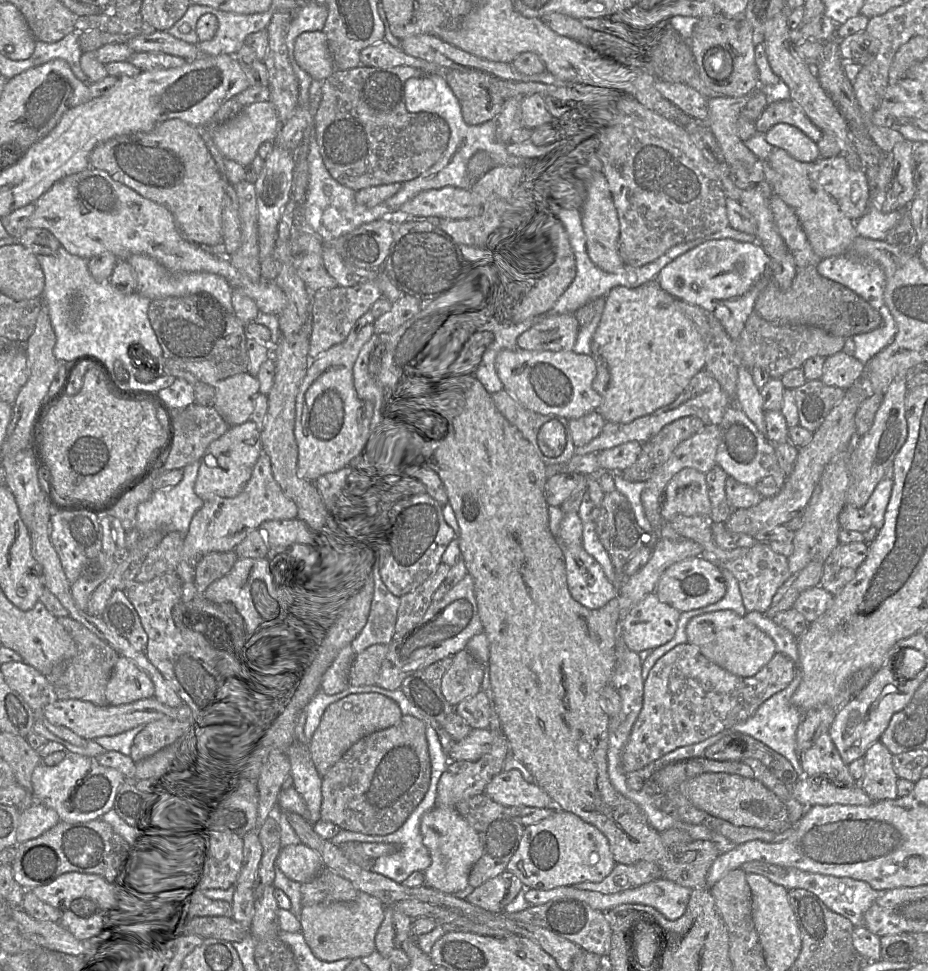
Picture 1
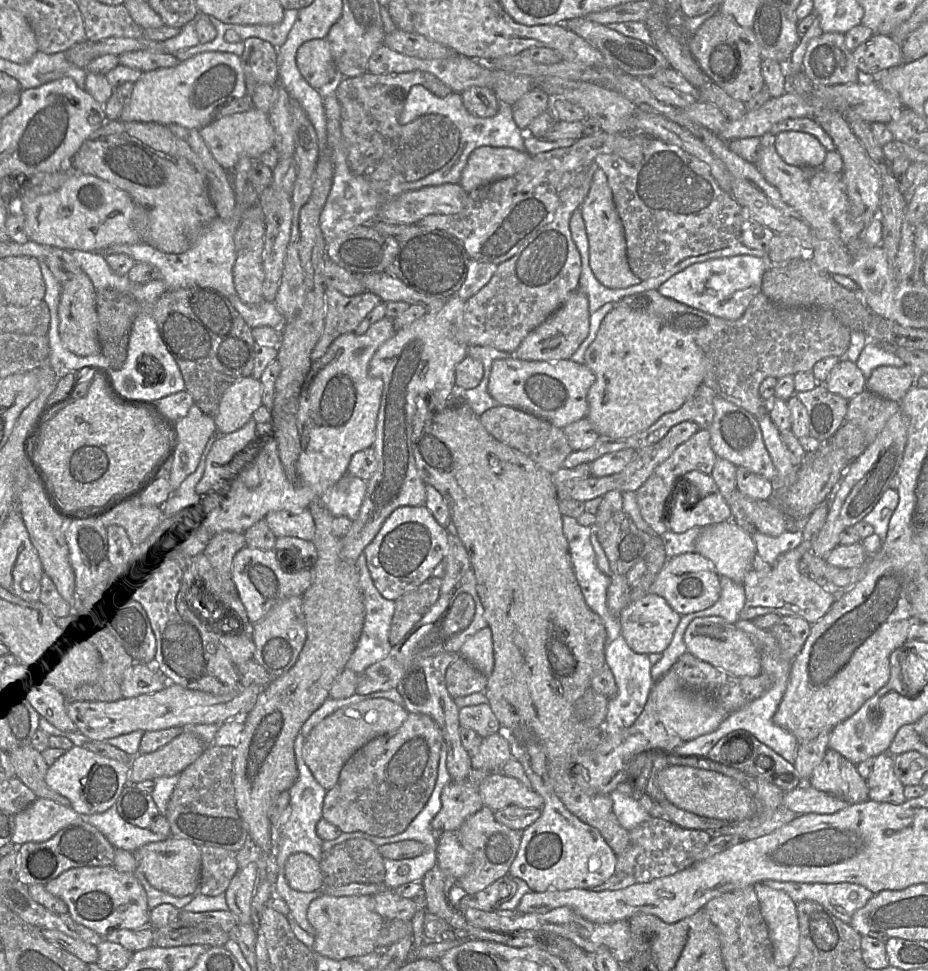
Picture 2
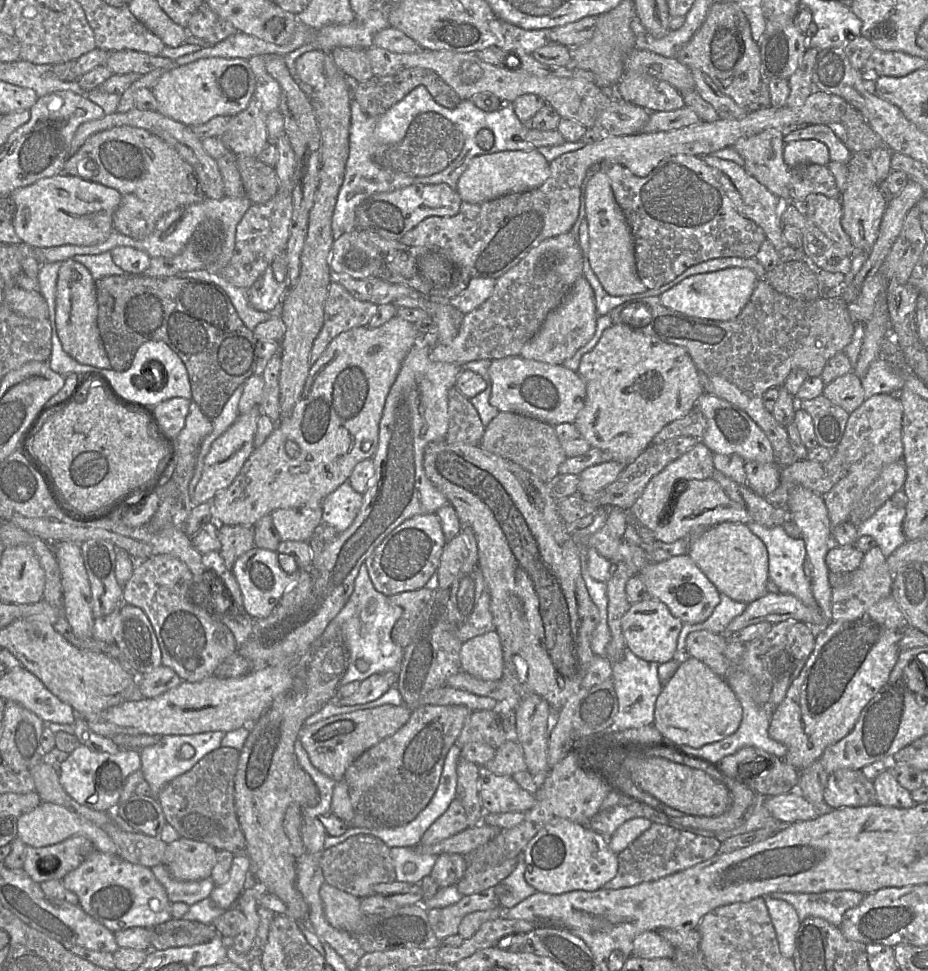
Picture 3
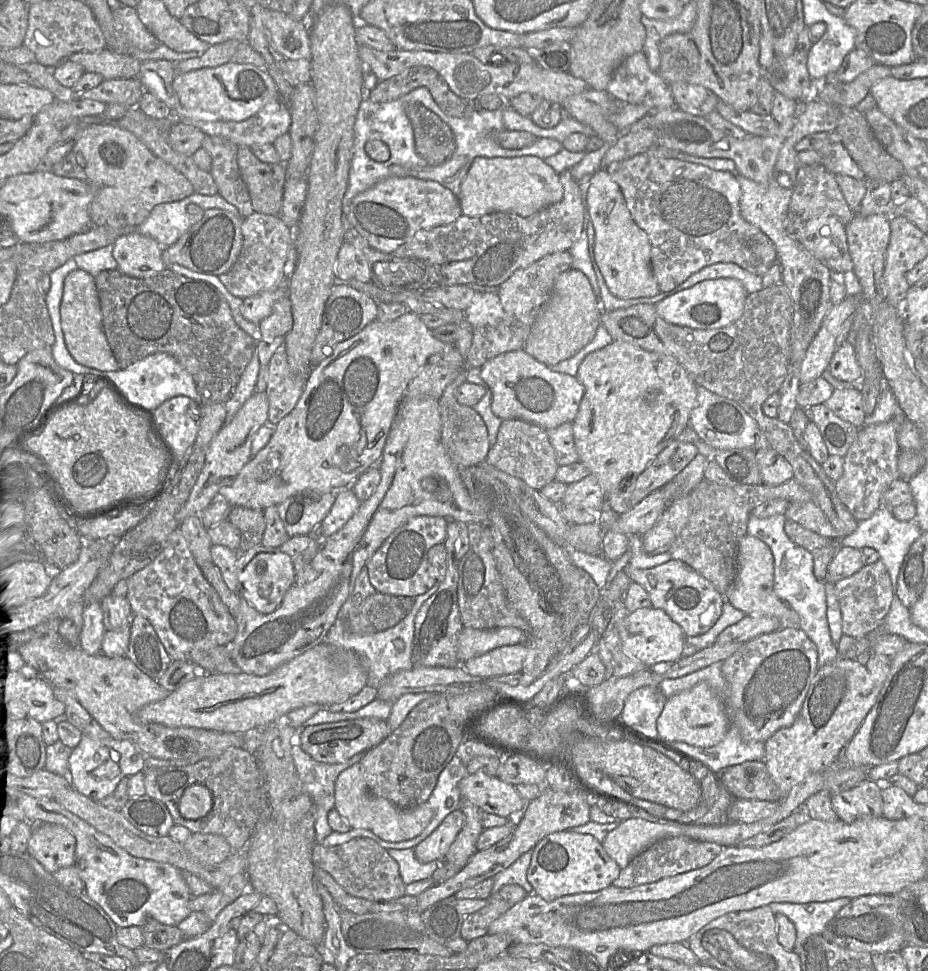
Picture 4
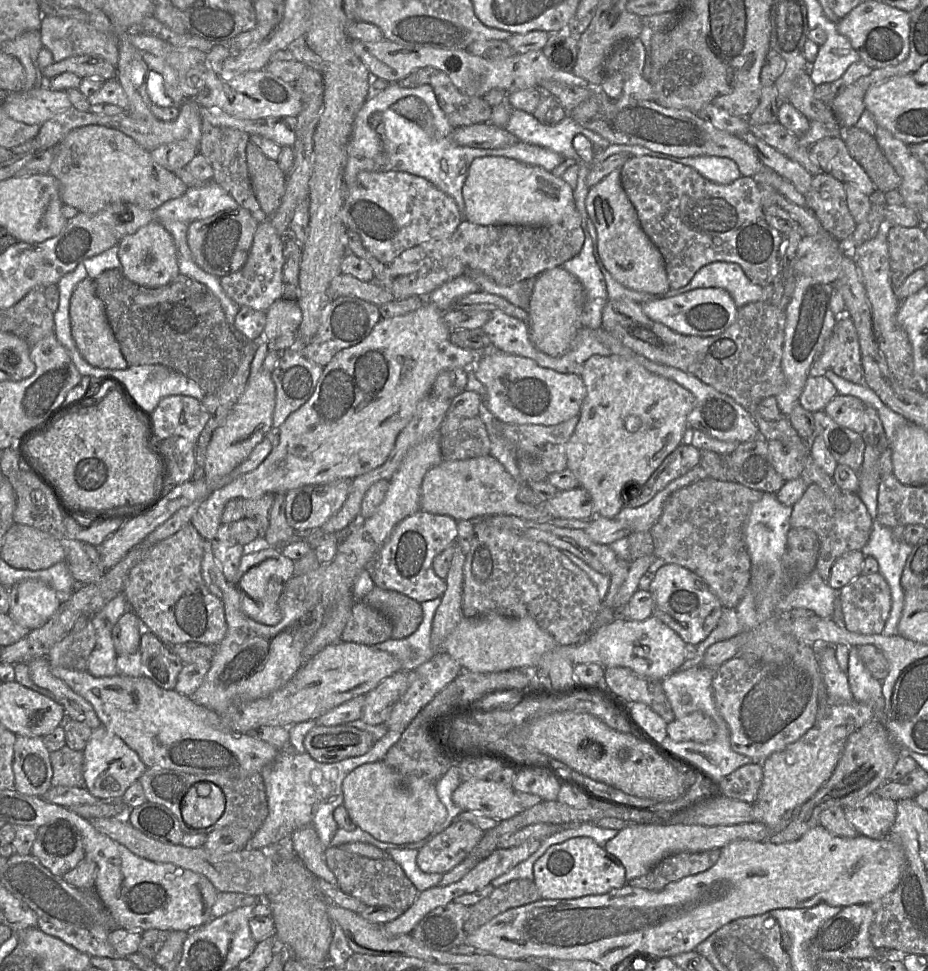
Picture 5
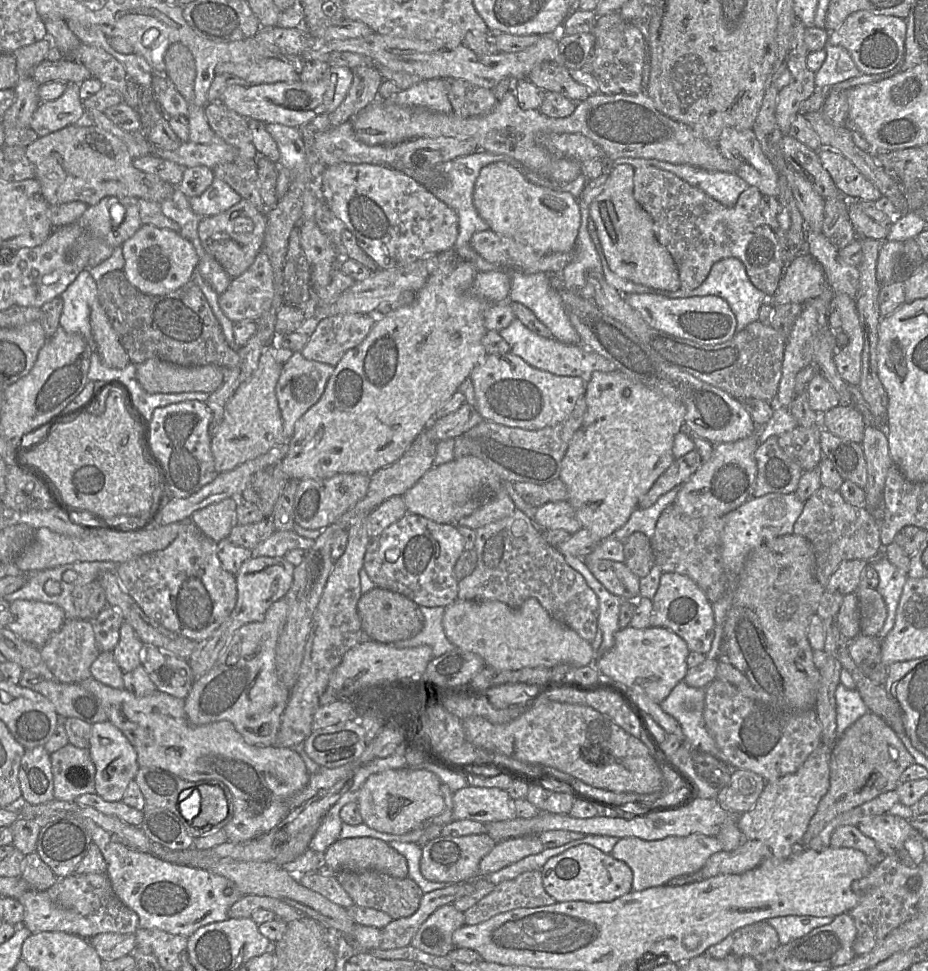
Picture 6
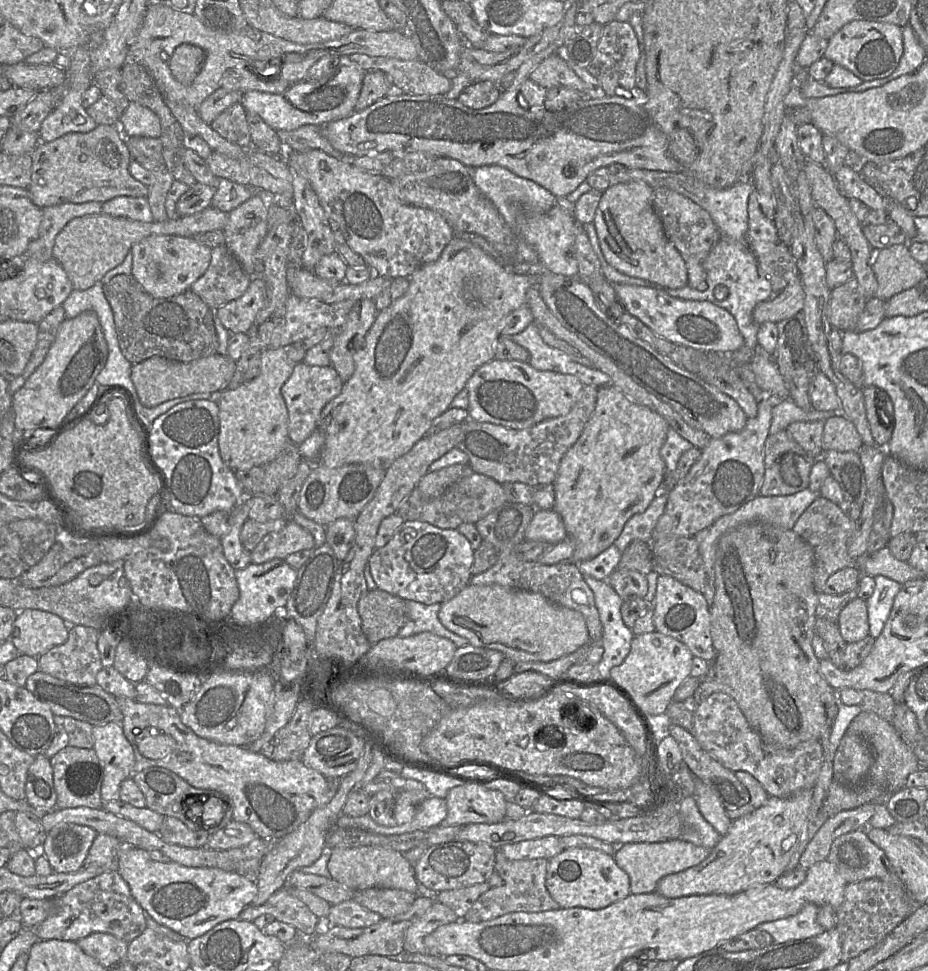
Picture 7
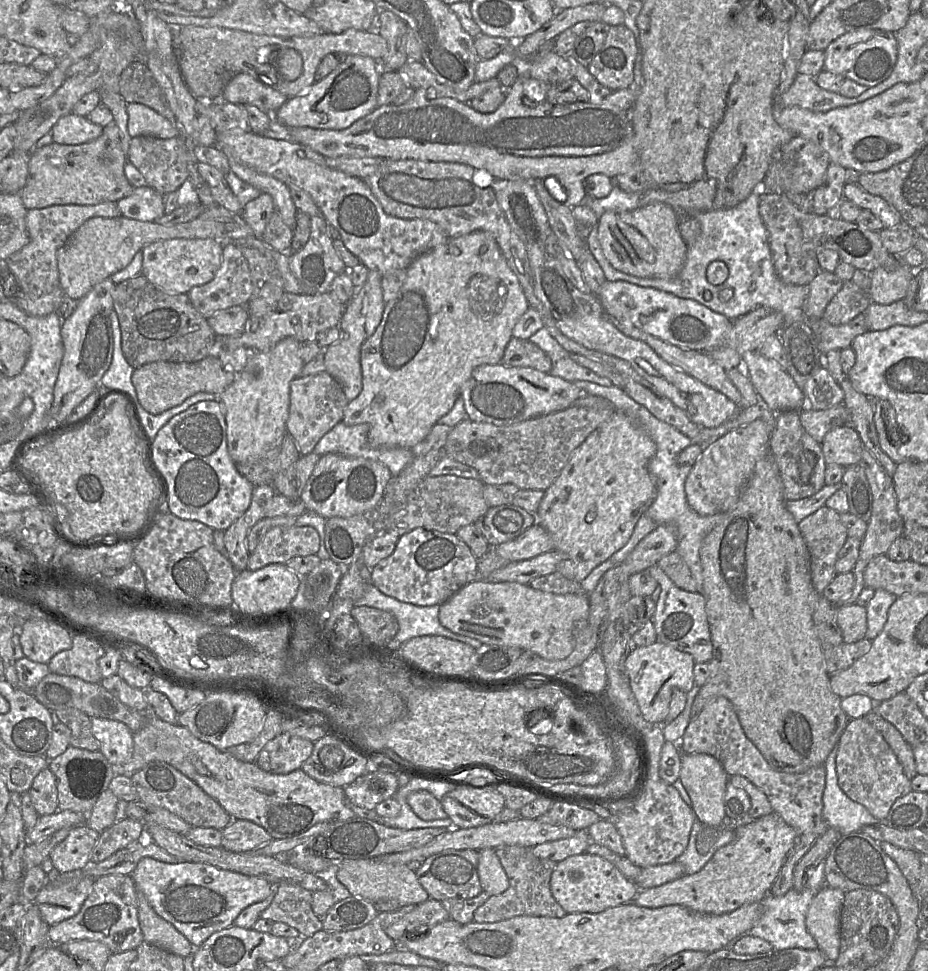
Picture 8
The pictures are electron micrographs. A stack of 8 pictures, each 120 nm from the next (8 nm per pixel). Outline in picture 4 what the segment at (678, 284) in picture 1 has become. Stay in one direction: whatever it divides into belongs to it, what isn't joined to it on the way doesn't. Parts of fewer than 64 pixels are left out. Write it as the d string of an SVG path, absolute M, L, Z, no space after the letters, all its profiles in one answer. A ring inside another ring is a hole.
M734 278L705 280L676 292L655 305L657 314L666 322L694 329L717 329L737 321L743 312L748 293L742 283Z

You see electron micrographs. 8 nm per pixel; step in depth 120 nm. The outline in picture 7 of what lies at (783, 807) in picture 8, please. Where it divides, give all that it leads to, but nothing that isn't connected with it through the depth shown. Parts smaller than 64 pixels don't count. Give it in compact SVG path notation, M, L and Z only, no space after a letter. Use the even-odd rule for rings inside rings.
M722 692L712 693L698 705L690 732L699 745L723 766L733 772L748 772L771 797L786 798L802 790L812 789L823 763L823 749L817 739L803 741L789 749L765 744L748 724L736 701Z

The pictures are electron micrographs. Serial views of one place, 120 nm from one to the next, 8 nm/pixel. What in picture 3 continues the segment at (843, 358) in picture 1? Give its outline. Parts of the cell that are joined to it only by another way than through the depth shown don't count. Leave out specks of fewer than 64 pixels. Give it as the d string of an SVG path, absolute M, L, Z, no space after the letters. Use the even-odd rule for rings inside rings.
M854 370L825 385L823 394L849 414L865 400L863 384Z

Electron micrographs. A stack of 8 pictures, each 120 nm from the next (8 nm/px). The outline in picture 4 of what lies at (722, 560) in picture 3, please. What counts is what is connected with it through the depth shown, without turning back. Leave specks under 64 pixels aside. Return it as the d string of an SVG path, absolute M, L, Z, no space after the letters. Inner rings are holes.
M745 535L739 542L736 554L736 578L725 594L725 600L745 615L767 615L779 620L780 627L800 628L799 615L774 592L774 558L770 547L762 540Z

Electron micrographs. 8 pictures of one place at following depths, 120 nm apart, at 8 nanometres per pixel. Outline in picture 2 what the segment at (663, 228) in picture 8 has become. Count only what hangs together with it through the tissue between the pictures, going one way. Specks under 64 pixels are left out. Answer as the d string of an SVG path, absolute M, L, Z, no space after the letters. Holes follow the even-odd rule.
M601 169L596 170L589 192L579 211L583 217L587 232L589 245L589 265L596 279L603 286L610 289L624 289L640 283L641 280L633 274L629 267L624 228L614 204L612 191L609 187L607 176Z

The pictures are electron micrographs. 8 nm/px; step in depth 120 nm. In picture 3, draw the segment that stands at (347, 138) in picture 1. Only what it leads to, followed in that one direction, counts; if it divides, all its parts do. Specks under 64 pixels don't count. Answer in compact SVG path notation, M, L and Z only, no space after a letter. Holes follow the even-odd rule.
M420 67L404 69L387 76L373 75L367 81L352 85L352 98L359 103L361 109L368 116L378 118L417 86L424 86L435 102L445 108L453 109L462 101L435 72ZM435 112L416 115L403 140L396 144L379 144L373 161L381 168L402 172L410 176L430 176L445 169L462 150L464 137L458 127Z

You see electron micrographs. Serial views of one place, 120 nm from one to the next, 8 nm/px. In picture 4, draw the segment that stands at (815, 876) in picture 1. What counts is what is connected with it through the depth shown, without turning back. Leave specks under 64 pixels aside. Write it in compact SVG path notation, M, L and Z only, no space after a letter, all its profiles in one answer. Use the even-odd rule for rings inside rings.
M838 898L824 902L771 903L768 905L774 915L783 914L789 918L796 929L794 952L799 954L801 946L813 935L822 935L827 924L851 900Z

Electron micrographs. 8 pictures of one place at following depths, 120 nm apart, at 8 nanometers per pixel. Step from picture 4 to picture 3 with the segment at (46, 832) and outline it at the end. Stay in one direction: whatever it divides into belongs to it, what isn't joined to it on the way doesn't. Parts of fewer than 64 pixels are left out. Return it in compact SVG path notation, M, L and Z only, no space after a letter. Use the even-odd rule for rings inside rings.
M81 835L44 847L26 845L22 869L39 884L48 880L62 880L95 850L91 840Z

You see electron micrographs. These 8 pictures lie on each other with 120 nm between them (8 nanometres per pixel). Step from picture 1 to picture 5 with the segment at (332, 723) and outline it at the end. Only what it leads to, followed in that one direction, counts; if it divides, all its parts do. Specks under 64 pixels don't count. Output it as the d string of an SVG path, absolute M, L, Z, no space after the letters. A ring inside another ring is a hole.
M315 726L304 738L304 747L315 761L336 763L368 752L373 736L353 726Z

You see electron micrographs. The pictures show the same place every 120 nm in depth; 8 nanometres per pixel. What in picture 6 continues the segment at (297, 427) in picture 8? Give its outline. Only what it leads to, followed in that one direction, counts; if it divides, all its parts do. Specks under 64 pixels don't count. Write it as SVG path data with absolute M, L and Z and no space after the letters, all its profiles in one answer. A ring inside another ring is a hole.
M294 352L282 366L276 384L276 397L281 411L286 439L292 437L299 418L321 398L334 367L314 360L307 360L301 352Z

